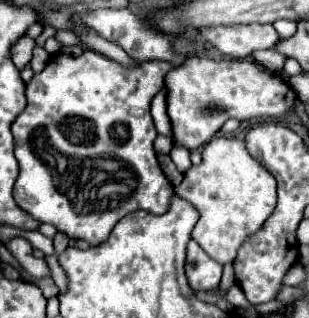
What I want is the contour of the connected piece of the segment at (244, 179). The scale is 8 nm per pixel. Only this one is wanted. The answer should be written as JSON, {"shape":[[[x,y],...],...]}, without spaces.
{"shape":[[[212,138],[202,150],[202,164],[192,166],[174,190],[200,212],[192,238],[220,264],[234,262],[238,246],[264,224],[276,206],[274,176],[250,156],[246,144],[238,138]]]}

